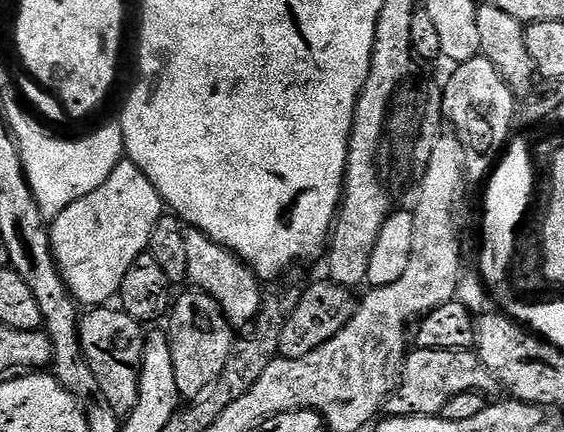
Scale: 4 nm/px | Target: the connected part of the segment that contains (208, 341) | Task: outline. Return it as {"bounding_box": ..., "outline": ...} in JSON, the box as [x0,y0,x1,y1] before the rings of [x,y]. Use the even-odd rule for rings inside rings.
{"bounding_box":[166,291,234,399],"outline":[[[199,291],[191,292],[175,298],[166,326],[170,355],[174,355],[174,379],[178,379],[178,391],[184,399],[199,397],[222,375],[222,367],[226,367],[234,344],[234,327],[215,299]]]}

